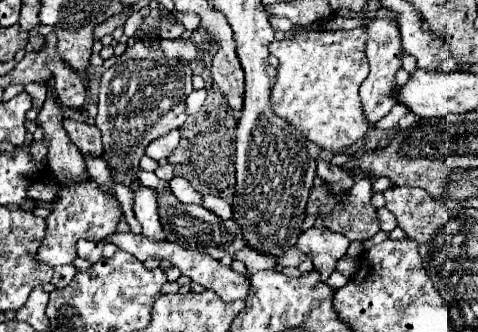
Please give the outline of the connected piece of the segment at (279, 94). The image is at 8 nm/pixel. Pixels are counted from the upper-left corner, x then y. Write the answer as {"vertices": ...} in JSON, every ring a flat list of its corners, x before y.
{"vertices":[[362,28,356,30,336,30,336,32,312,32,312,34,298,34,284,40,274,40,270,44,270,54,280,60,276,70,276,82,270,90,270,106,276,116,288,120,288,124,300,132,308,142,318,144,322,150,340,152,354,144,358,138,366,136,370,124,360,104,358,88,368,76,368,60,364,54,368,34]]}

